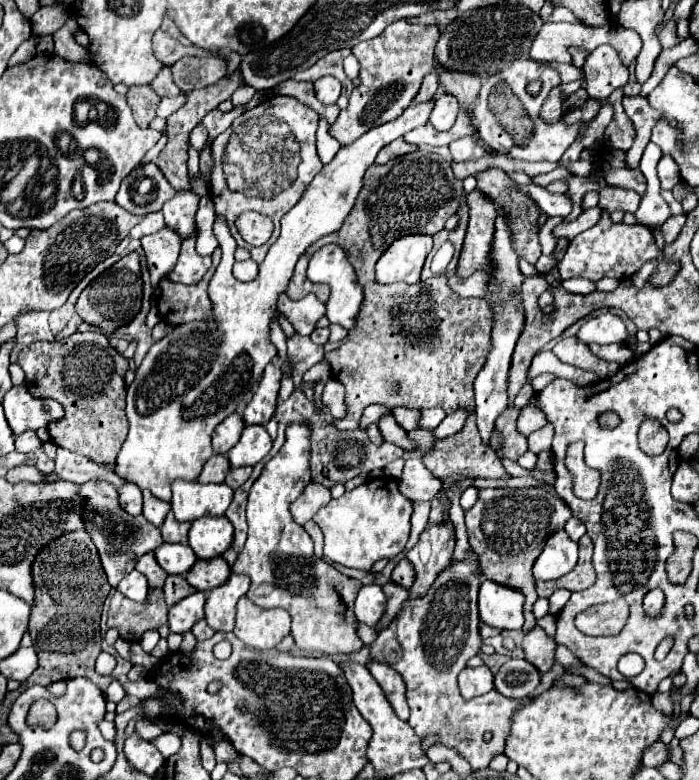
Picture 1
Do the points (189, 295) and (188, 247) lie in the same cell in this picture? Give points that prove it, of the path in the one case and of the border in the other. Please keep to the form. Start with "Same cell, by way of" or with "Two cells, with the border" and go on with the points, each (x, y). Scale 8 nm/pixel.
Two cells, with the border (166, 277), (173, 282), (195, 285), (209, 271), (213, 263), (212, 256)

